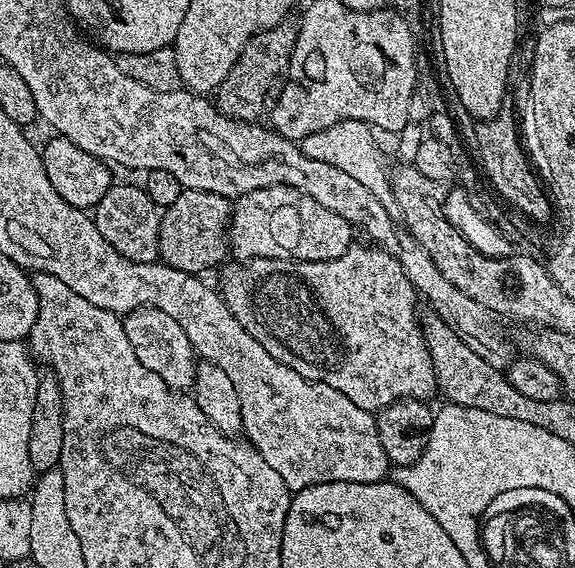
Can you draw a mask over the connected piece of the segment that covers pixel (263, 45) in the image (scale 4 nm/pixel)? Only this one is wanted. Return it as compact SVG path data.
M288 19L282 21L277 27L253 35L253 39L249 39L249 43L245 43L245 47L229 75L216 89L215 104L218 109L236 121L258 122L262 113L264 116L266 112L269 91L275 81L277 80L277 83L286 72L298 34L298 24L294 20Z

